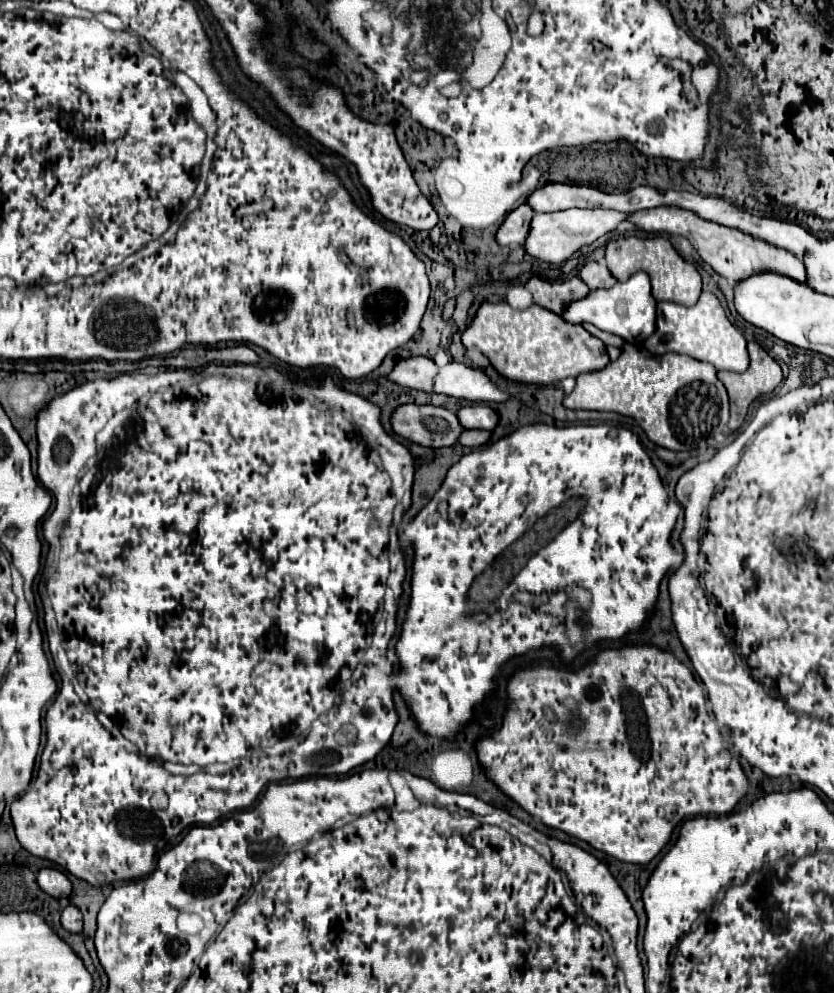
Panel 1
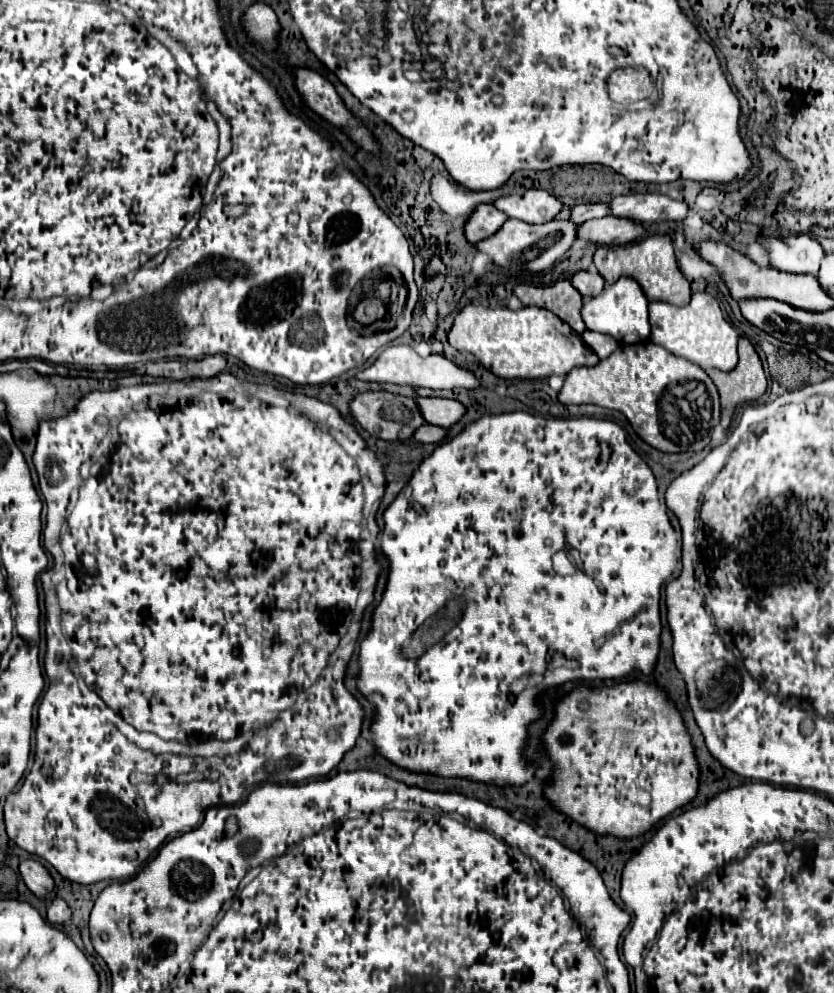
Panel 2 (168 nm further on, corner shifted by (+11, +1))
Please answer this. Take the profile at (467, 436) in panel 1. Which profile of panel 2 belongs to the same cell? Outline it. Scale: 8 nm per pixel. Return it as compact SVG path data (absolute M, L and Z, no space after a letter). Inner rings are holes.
M426 424L426 426L420 426L420 430L416 430L416 434L414 434L412 438L418 440L418 442L432 442L432 444L438 444L444 436L446 436L446 428Z

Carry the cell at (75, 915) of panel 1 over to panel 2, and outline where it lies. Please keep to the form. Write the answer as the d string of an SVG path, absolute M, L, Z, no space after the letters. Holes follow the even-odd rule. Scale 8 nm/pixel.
M54 898L48 906L48 920L52 924L62 924L70 918L70 908L62 898Z

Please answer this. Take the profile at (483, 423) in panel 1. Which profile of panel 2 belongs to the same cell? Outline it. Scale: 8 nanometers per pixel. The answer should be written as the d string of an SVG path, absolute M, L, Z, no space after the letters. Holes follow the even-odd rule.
M418 396L416 404L420 406L420 414L424 414L424 422L442 426L442 428L452 426L464 414L464 406L448 398L420 398Z

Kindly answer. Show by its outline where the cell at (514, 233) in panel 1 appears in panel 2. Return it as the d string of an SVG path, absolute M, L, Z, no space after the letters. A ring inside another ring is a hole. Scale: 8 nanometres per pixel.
M478 204L476 210L468 216L464 224L464 234L470 244L476 244L488 236L492 236L504 222L508 220L506 214L496 210L492 204Z

